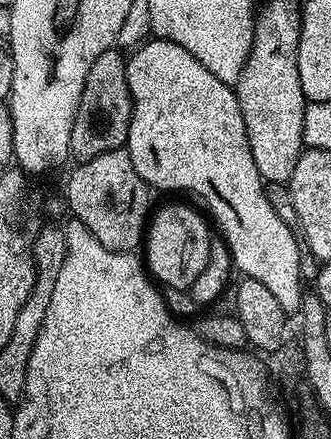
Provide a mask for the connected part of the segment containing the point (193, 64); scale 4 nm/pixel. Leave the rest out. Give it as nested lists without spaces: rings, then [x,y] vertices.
[[[153,37],[135,47],[131,54],[127,59],[126,80],[132,93],[132,119],[126,149],[134,164],[134,172],[138,172],[149,187],[189,190],[197,194],[208,205],[207,213],[212,213],[220,225],[219,233],[232,253],[233,267],[243,277],[263,284],[278,299],[278,304],[282,304],[285,315],[295,315],[306,297],[300,276],[301,243],[297,231],[282,222],[267,199],[266,183],[258,172],[258,164],[254,164],[254,152],[250,152],[246,120],[242,120],[242,108],[238,108],[235,89],[218,80],[218,76],[199,60],[194,60],[186,48],[165,38]]]

